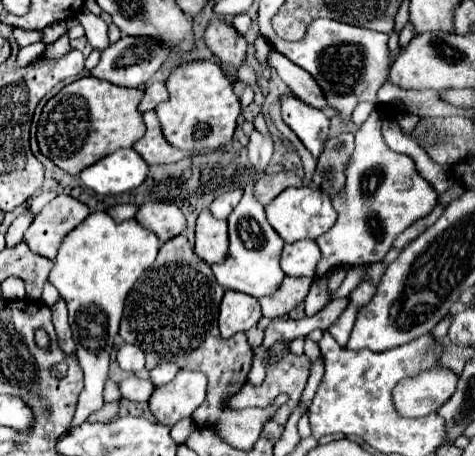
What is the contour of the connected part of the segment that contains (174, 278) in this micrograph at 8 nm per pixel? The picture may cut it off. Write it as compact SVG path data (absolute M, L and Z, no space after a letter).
M178 235L160 247L154 265L136 281L126 297L124 317L120 323L122 339L138 339L146 355L146 369L154 369L162 361L172 361L180 369L200 371L208 377L208 391L204 403L192 413L192 421L198 427L210 427L226 437L226 413L224 401L246 383L252 367L252 347L246 335L238 333L230 339L222 339L218 331L218 309L224 289L218 285L212 269L190 247L186 235Z

